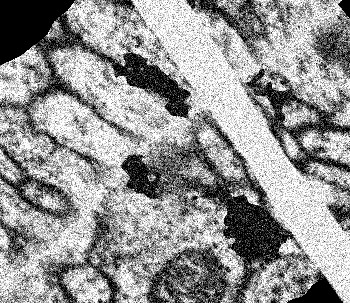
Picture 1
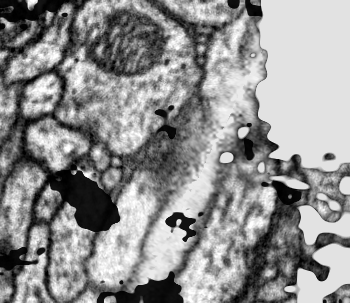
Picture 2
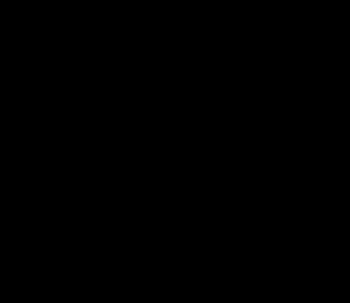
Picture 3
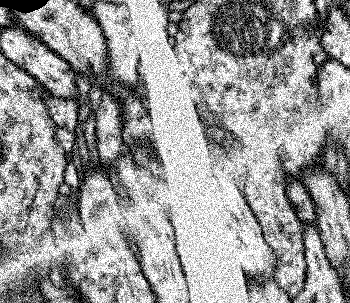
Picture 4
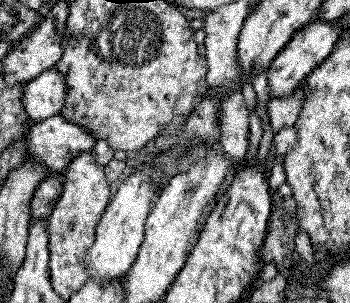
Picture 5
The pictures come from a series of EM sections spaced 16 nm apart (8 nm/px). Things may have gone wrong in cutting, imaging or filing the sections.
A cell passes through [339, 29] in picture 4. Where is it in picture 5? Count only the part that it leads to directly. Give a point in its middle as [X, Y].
[41, 51]

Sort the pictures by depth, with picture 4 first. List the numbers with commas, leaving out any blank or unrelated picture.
4, 5, 1, 2

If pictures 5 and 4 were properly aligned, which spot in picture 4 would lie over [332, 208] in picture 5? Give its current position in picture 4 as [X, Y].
[19, 206]

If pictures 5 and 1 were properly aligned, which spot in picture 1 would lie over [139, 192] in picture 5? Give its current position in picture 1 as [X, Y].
[116, 149]

